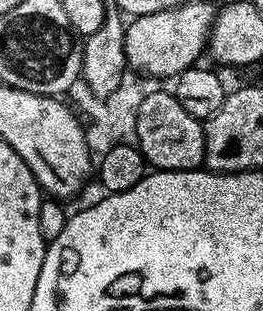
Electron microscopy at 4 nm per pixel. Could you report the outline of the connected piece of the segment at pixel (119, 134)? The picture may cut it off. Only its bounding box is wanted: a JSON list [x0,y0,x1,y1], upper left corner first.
[68,74,163,158]

